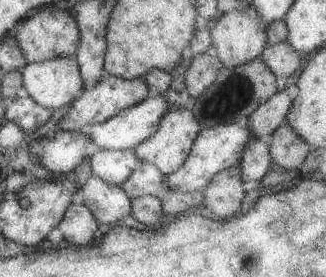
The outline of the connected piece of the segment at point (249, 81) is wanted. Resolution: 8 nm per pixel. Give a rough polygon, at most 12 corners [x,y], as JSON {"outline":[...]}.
{"outline":[[256,58],[221,67],[192,99],[202,128],[247,118],[277,92]]}

